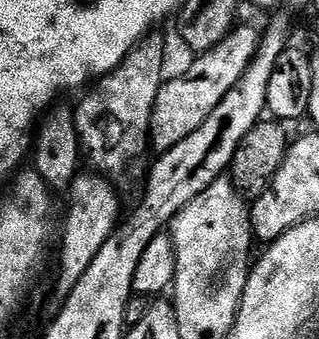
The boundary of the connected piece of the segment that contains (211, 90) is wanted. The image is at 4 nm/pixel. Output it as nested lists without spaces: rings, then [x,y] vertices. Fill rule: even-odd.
[[[238,24],[230,35],[208,52],[198,54],[181,75],[164,80],[155,96],[151,118],[148,121],[149,137],[158,152],[174,147],[188,137],[204,119],[223,101],[225,95],[240,81],[252,61],[261,38],[260,32],[249,25]]]

